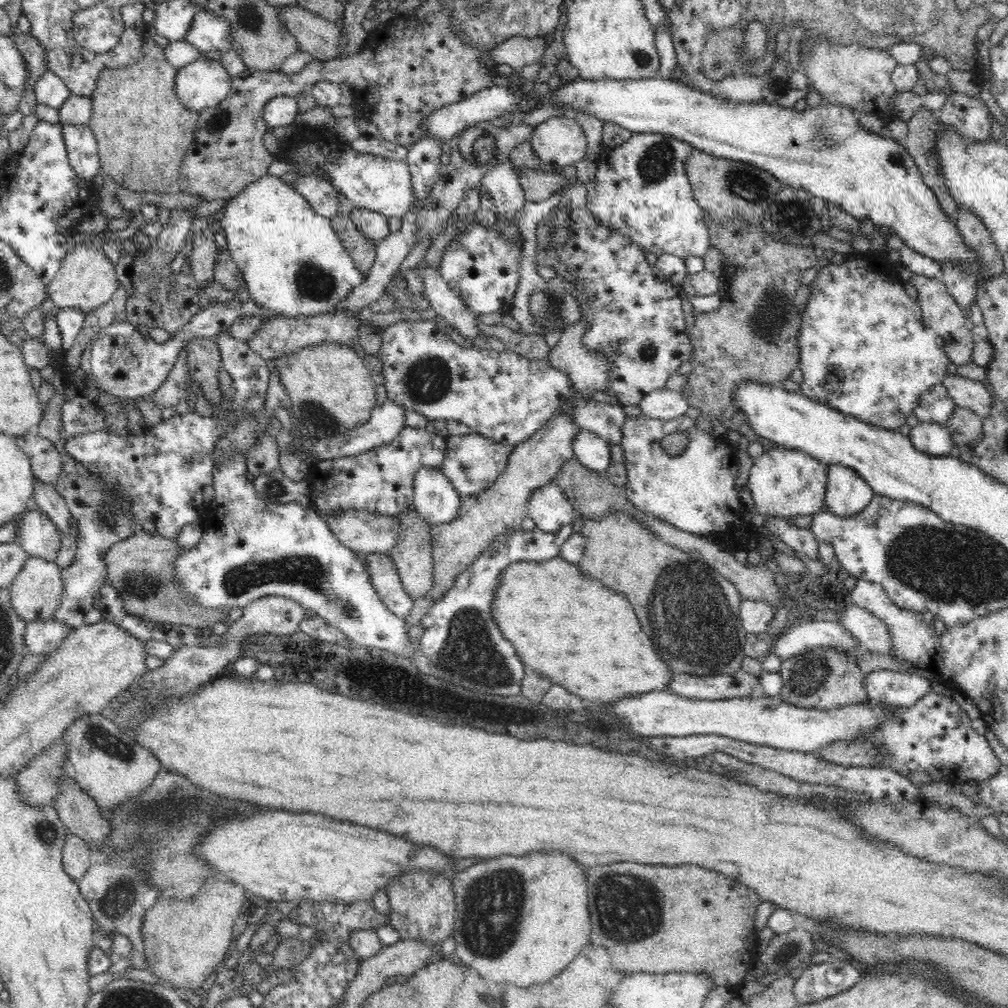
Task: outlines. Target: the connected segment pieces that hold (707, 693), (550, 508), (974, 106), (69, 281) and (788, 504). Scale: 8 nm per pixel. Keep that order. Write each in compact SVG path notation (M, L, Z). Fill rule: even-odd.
M738 670L736 674L696 676L672 675L667 690L692 700L730 700L763 695L760 677Z
M554 482L532 492L527 516L534 521L537 530L548 533L560 531L562 526L568 526L579 517L561 486Z
M953 92L938 116L942 125L952 125L966 141L995 141L990 130L994 116L981 98Z
M75 240L61 263L56 278L47 284L49 297L58 309L78 308L87 313L109 301L120 285L114 265L108 256L102 248L90 241Z
M776 449L765 450L753 459L747 486L751 490L756 512L784 519L797 516L810 516L820 512L824 506L828 467L817 458L799 450Z

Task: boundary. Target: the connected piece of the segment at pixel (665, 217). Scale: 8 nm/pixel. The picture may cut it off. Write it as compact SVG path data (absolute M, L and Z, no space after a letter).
M632 133L632 136L610 150L608 156L600 156L598 176L586 187L585 209L599 224L611 232L623 234L636 243L644 252L652 254L674 254L685 259L687 256L703 257L711 247L710 231L703 210L694 198L693 189L686 172L686 160L695 148L688 142L662 133Z

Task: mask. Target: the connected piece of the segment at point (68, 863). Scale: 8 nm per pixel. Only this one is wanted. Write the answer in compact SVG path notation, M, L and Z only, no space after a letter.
M75 834L67 836L62 851L62 862L65 873L72 880L78 882L86 874L92 865L92 857L92 850L87 846L84 839Z

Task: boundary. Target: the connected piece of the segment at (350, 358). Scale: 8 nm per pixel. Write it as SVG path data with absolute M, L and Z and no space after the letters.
M322 342L276 358L276 366L291 400L291 414L312 432L312 436L326 440L368 422L376 405L378 385L372 381L365 359L354 348L339 342Z

